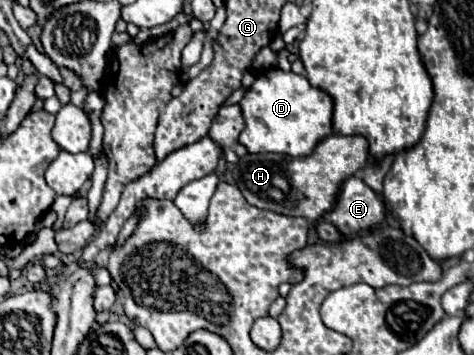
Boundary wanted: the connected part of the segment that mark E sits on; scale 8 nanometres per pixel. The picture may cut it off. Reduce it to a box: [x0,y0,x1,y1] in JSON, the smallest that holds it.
[325,177,387,237]

